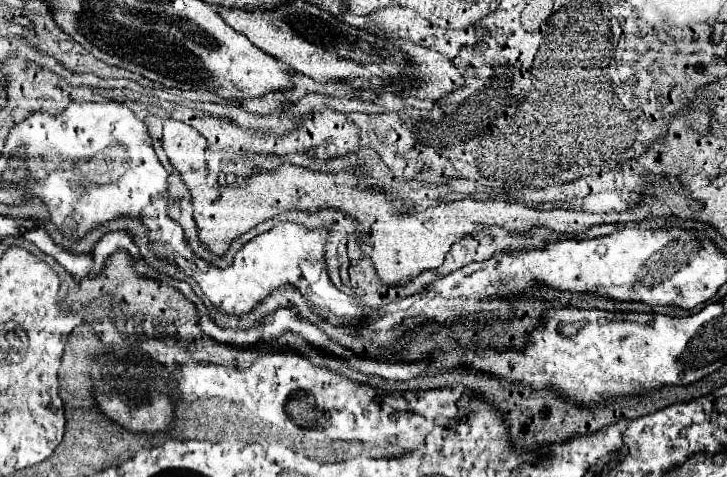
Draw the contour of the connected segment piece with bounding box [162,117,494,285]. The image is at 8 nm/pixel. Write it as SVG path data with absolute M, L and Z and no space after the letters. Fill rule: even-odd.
M172 117L164 121L162 147L170 163L180 171L184 183L190 187L200 241L216 255L224 255L232 239L278 213L284 213L288 209L316 211L318 207L334 207L348 211L360 221L362 233L366 235L362 237L364 255L372 257L376 273L386 285L396 285L406 283L424 269L440 267L444 255L450 251L456 239L494 223L494 201L444 203L422 213L408 213L400 209L396 205L396 199L392 199L388 193L364 185L364 179L360 175L362 165L350 165L336 173L320 173L298 165L280 165L274 171L256 171L240 183L236 181L232 185L224 185L224 189L214 189L204 179L206 139L194 127ZM314 201L318 201L318 207L310 205Z

